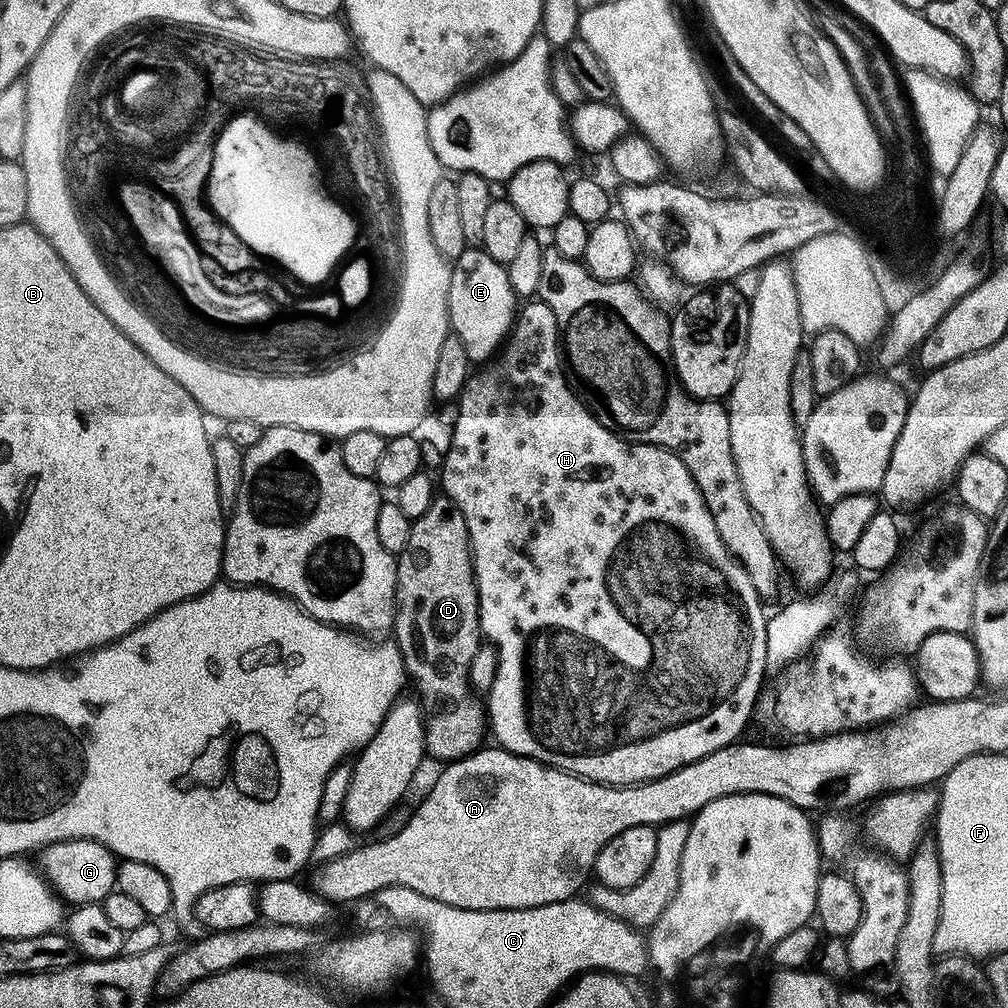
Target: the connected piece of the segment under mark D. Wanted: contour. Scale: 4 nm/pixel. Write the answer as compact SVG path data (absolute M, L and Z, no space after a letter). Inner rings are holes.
M443 494L433 495L430 506L426 506L426 514L415 517L410 530L410 538L406 541L406 550L402 550L396 562L396 619L394 621L394 643L400 650L400 657L404 660L404 671L416 683L415 695L424 713L424 746L429 757L440 762L451 762L469 756L471 752L481 747L486 740L486 708L474 694L471 680L468 679L468 668L474 662L474 654L481 651L482 633L480 630L480 603L478 602L478 590L476 589L476 575L472 569L472 543L466 526L466 518L462 518L462 510L451 498Z

